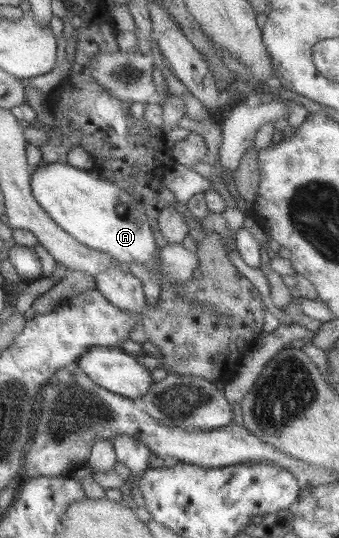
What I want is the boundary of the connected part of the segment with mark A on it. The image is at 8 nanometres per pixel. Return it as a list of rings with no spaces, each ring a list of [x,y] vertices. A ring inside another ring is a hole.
[[[60,162],[43,163],[31,172],[31,176],[32,195],[38,205],[66,234],[94,250],[112,255],[119,264],[142,264],[164,292],[175,291],[177,300],[184,300],[188,306],[198,306],[196,299],[188,296],[184,299],[182,283],[165,278],[159,270],[157,254],[160,248],[155,243],[145,209],[132,196],[116,184],[100,180],[95,170],[80,170]]]

